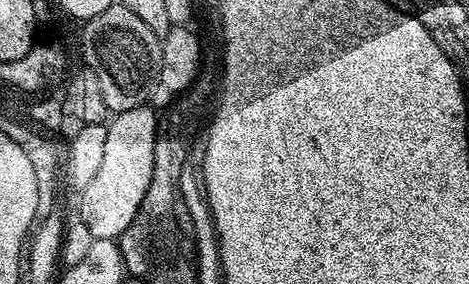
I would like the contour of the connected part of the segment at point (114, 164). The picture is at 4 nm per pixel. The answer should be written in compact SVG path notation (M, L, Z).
M144 105L118 112L106 124L107 136L101 169L97 169L97 177L85 185L77 202L78 222L89 225L89 233L93 233L95 239L118 240L119 235L129 229L129 221L137 217L137 209L141 201L145 201L145 189L149 189L149 177L153 177L156 122L156 112Z

